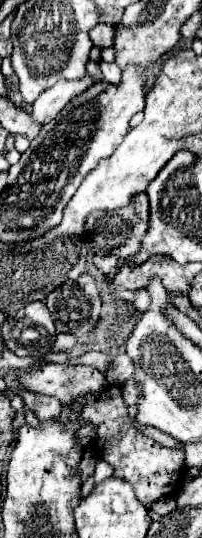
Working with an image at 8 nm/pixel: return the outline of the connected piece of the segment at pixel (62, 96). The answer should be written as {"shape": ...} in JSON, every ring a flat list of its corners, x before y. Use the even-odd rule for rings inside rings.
{"shape":[[86,74,80,80,60,80,56,86,48,88,48,92,40,94,40,100,36,100,36,104,32,104,32,118,36,122,48,124,52,118,58,116,58,112,76,96,84,94,90,86,104,82,104,80,96,80,90,74]]}

